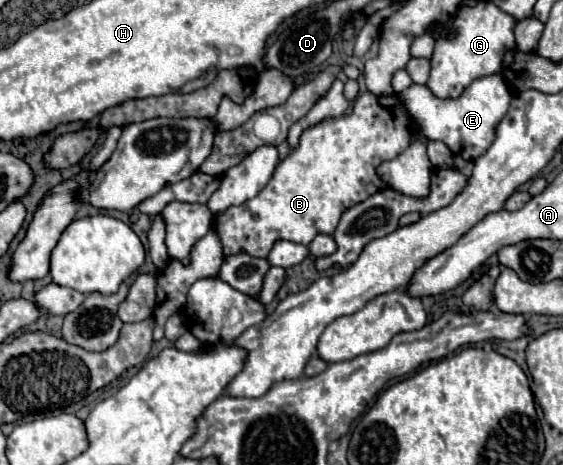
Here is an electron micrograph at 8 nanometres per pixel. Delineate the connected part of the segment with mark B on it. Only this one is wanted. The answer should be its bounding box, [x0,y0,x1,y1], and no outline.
[213,91,413,257]

